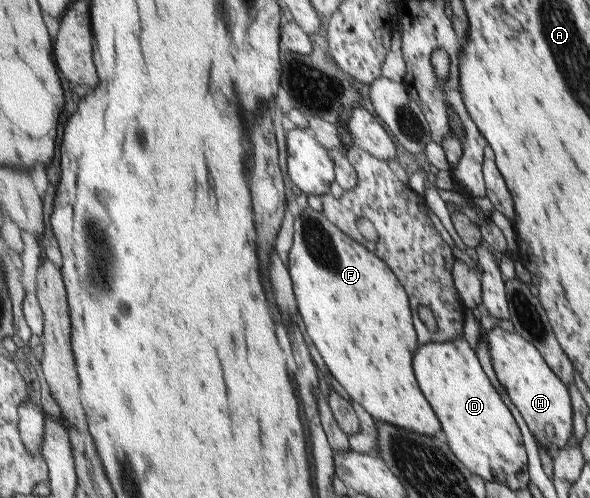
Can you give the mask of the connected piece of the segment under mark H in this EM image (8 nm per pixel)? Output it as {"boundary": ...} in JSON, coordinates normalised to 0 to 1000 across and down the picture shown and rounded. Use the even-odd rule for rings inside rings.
{"boundary":[[[839,655],[825,677],[834,735],[849,777],[880,823],[910,892],[927,900],[937,916],[944,904],[961,894],[969,871],[968,793],[961,775],[931,743],[931,731],[910,695],[880,669],[859,667]]]}

